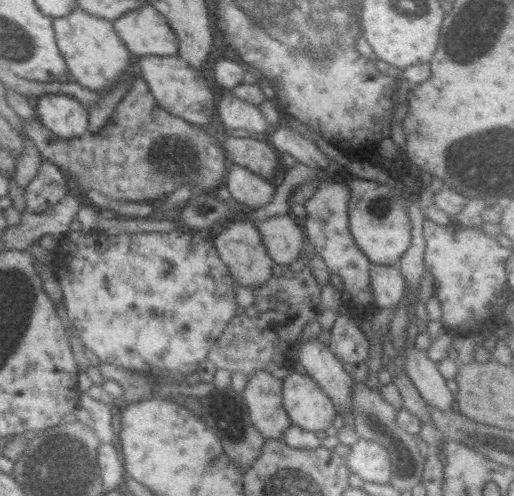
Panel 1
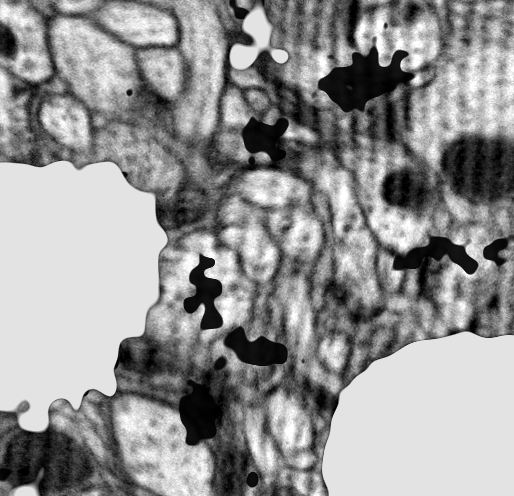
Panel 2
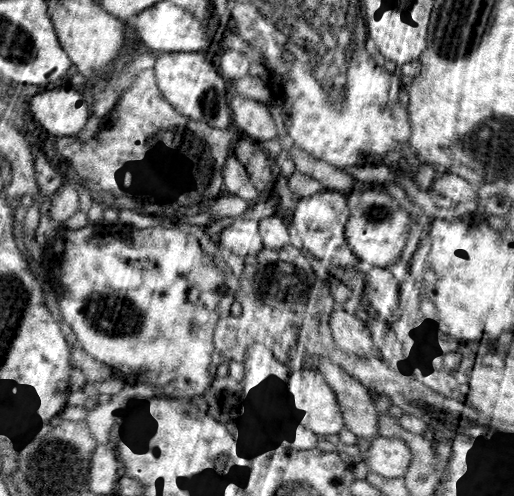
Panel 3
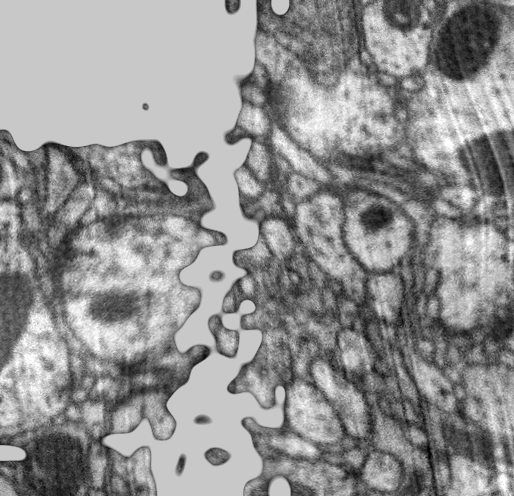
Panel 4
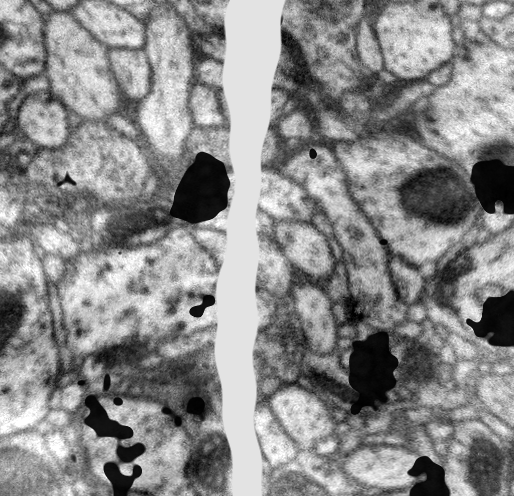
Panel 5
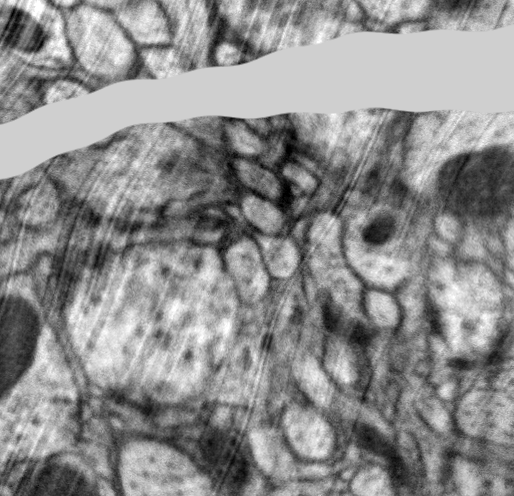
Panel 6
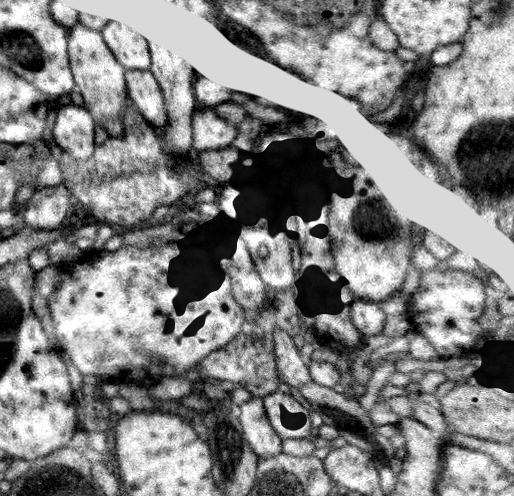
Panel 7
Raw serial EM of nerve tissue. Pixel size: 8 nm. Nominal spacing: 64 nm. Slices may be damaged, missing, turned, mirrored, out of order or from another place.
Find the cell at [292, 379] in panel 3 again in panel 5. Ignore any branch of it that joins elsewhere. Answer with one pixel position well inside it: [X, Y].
[304, 419]

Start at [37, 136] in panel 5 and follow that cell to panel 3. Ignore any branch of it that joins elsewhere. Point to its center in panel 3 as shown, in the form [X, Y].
[60, 109]

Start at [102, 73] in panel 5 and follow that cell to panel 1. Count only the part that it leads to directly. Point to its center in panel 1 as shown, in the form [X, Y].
[97, 59]

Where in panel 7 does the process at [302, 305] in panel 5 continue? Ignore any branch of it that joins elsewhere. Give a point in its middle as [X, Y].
[294, 371]

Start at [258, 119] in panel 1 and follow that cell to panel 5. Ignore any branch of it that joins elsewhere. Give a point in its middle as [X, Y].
[202, 101]

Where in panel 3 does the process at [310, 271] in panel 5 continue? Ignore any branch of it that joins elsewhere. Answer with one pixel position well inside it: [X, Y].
[274, 236]

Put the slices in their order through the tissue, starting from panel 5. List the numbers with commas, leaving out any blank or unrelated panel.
5, 2, 7, 6, 1, 4, 3

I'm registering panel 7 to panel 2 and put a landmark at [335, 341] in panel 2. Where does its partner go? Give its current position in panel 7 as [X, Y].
[322, 368]

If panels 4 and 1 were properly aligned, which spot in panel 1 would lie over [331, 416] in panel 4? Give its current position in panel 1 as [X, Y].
[324, 402]

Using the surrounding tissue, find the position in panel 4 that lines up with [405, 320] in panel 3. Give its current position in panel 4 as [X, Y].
[406, 322]

